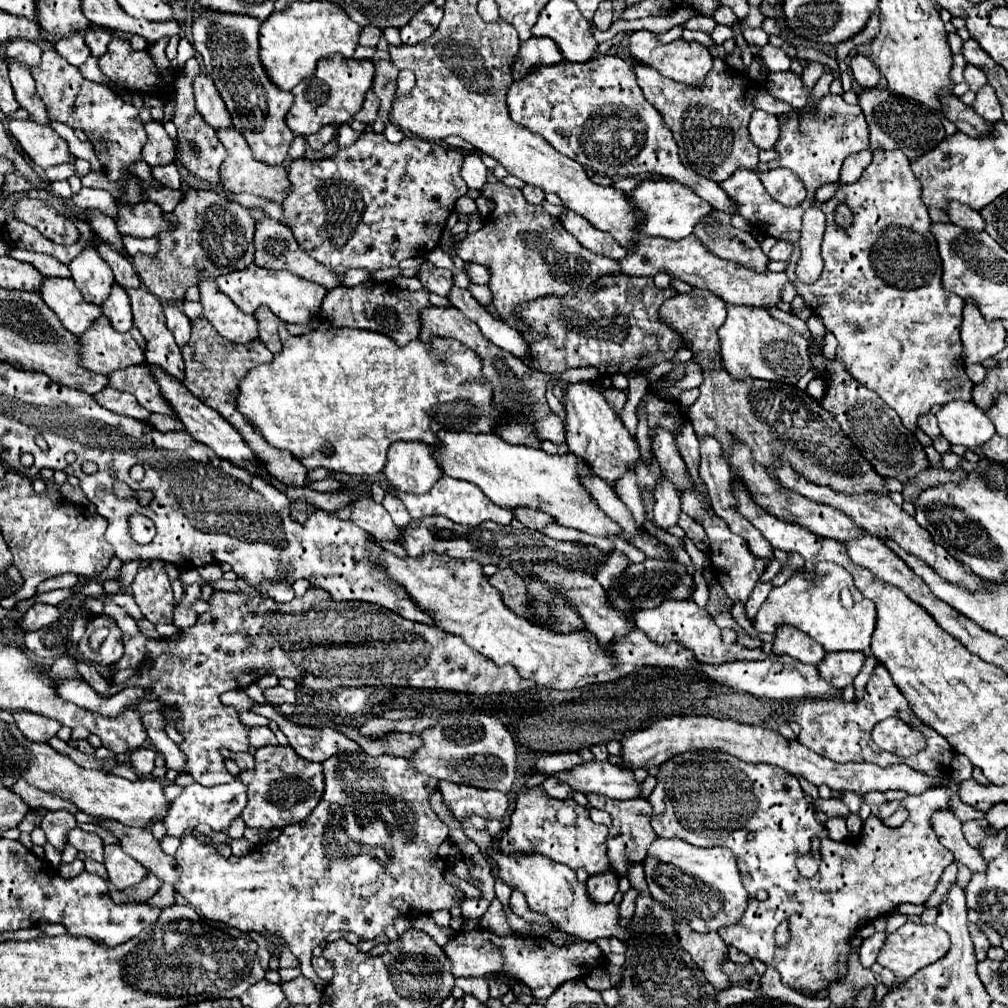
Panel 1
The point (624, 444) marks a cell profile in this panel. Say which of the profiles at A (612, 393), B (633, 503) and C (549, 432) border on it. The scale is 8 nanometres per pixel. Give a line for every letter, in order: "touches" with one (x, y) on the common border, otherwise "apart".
A: touches (603, 397)
B: touches (622, 477)
C: touches (564, 431)

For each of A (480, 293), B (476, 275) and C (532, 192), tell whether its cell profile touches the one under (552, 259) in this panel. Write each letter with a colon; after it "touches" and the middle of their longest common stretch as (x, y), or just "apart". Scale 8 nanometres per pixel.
A: touches (491, 293)
B: touches (484, 266)
C: touches (528, 201)

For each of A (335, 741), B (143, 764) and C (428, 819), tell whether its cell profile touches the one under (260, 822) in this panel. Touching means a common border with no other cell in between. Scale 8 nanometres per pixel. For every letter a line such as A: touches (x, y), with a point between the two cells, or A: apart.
A: touches (302, 756)
B: apart
C: touches (318, 801)

